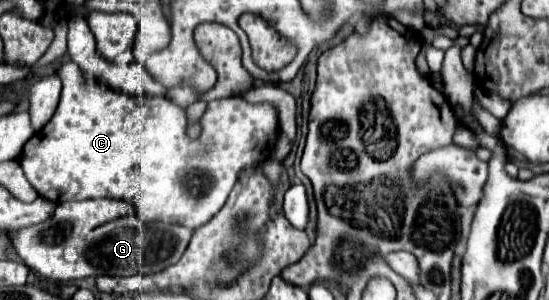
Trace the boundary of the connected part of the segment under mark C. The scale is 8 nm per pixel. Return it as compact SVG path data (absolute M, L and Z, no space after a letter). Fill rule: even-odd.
M76 62L62 64L58 76L62 78L64 88L56 114L26 142L18 160L36 192L52 202L120 198L132 202L142 220L166 220L198 228L224 206L244 168L268 160L280 136L278 110L272 104L250 104L242 96L212 100L200 118L200 136L190 138L186 134L188 118L185 110L166 96L120 94L106 84L98 84L98 80L90 80Z

